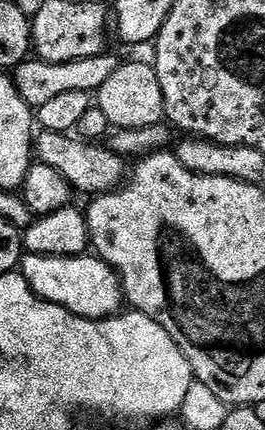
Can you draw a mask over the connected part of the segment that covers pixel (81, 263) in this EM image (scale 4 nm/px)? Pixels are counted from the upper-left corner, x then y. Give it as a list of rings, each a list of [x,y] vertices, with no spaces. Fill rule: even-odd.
[[[27,254],[21,260],[21,274],[25,282],[29,282],[32,292],[42,300],[51,300],[57,306],[69,310],[78,316],[90,320],[103,320],[106,316],[114,316],[124,307],[125,297],[123,285],[119,283],[119,276],[105,261],[94,254],[81,256],[42,256],[41,254]]]

